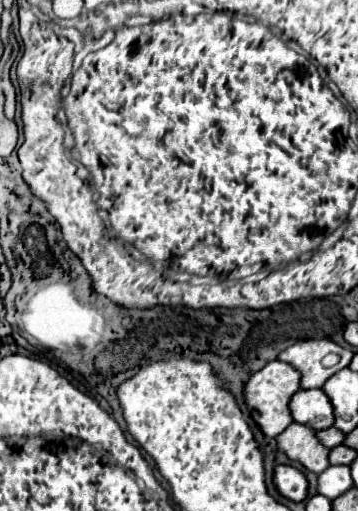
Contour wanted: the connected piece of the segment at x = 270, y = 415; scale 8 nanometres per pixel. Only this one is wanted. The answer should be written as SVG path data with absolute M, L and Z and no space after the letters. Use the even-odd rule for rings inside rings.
M273 360L263 370L251 376L251 380L245 386L245 398L247 398L249 410L253 410L253 420L261 426L265 436L271 436L271 438L279 436L293 422L289 402L293 394L299 390L301 390L299 370L295 370L291 364L285 364L281 360Z

